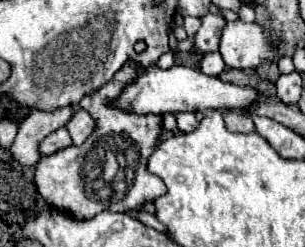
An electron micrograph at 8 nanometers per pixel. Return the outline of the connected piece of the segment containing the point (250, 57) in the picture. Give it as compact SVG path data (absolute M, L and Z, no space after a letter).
M227 22L219 40L219 54L227 68L257 70L263 62L275 62L281 38L273 30L263 28L257 22Z

